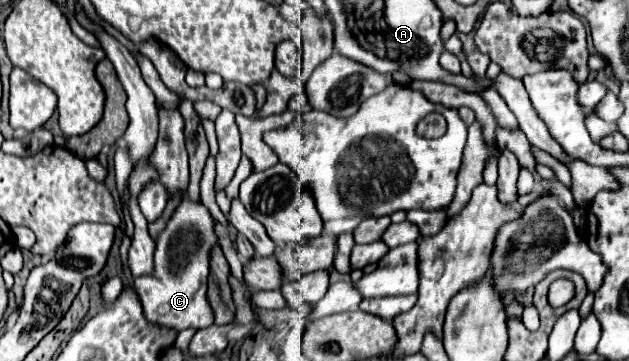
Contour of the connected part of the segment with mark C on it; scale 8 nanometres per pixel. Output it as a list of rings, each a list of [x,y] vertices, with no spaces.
[[[188,197],[176,207],[168,219],[164,231],[156,239],[154,271],[142,275],[134,281],[136,293],[144,303],[144,313],[150,323],[160,323],[160,327],[172,329],[204,329],[214,323],[214,313],[206,297],[208,273],[210,273],[210,253],[218,245],[218,235],[214,231],[214,219],[202,201],[190,201]]]

